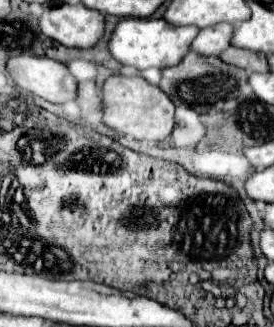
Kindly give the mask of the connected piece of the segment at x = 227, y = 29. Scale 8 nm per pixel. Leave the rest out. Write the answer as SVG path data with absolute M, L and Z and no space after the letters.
M227 22L201 28L197 38L191 42L191 50L203 56L219 56L231 44L233 26Z

